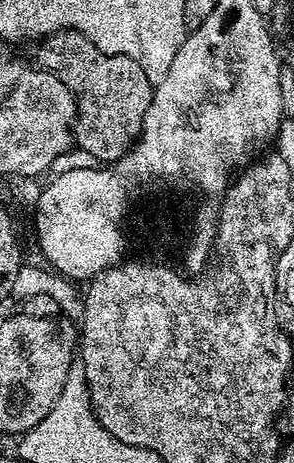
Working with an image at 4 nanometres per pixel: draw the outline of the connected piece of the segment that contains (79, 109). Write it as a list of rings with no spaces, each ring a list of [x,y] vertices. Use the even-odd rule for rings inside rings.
[[[69,29],[55,31],[53,35],[45,36],[38,45],[39,47],[34,51],[35,57],[33,56],[37,66],[44,67],[56,77],[60,77],[60,81],[64,81],[64,85],[68,85],[68,89],[74,95],[76,108],[74,143],[82,146],[94,158],[91,160],[102,165],[109,165],[117,159],[124,158],[142,134],[144,113],[148,113],[148,105],[154,96],[153,86],[148,81],[142,66],[132,61],[132,57],[109,55],[96,49],[96,45],[92,45],[92,41],[88,41],[88,37],[84,37],[84,33],[79,31]]]

